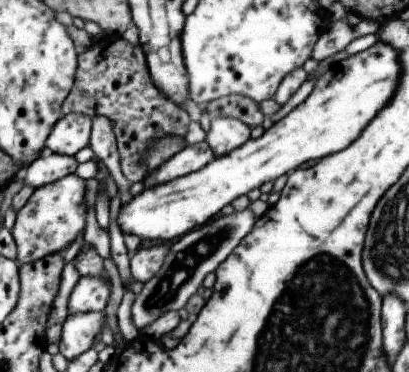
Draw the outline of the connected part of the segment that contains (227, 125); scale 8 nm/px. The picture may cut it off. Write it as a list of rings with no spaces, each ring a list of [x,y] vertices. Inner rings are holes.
[[[215,118],[210,121],[210,128],[205,133],[205,141],[213,150],[215,157],[221,157],[247,143],[250,127],[235,118]]]

